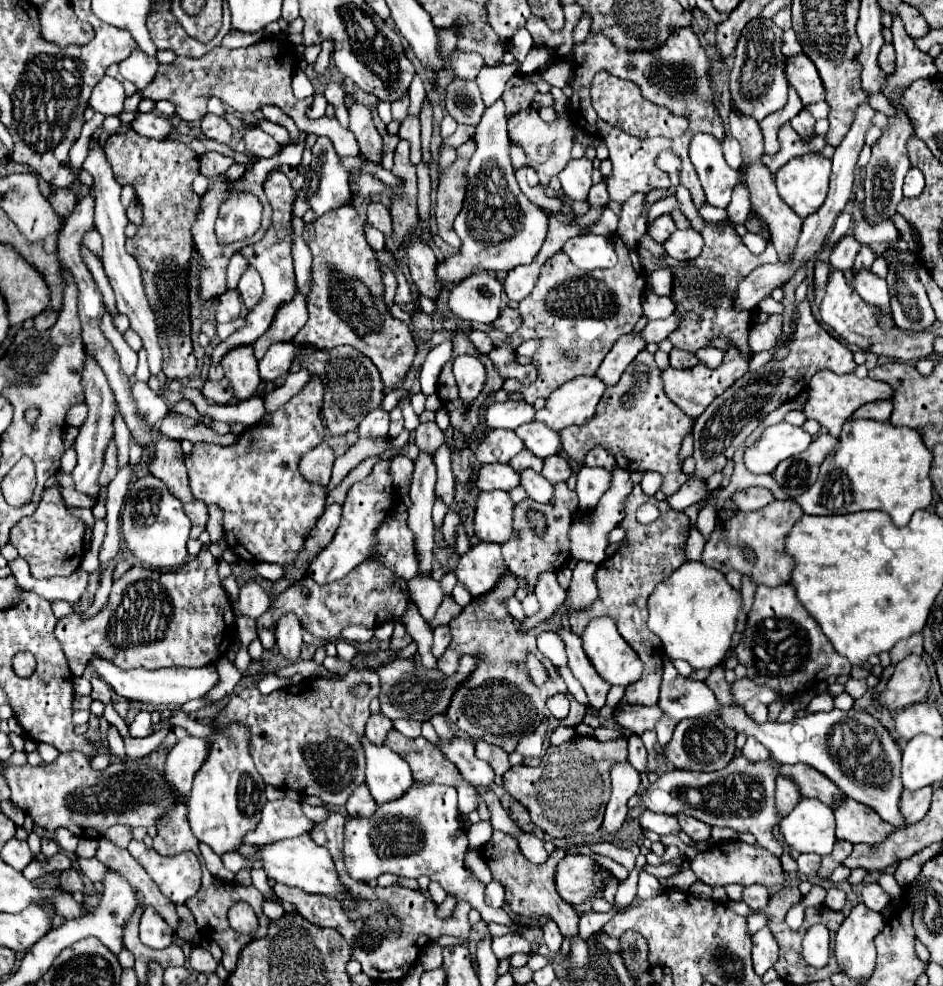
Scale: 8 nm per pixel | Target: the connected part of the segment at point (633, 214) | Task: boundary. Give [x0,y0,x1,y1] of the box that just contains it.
[490,193,646,403]

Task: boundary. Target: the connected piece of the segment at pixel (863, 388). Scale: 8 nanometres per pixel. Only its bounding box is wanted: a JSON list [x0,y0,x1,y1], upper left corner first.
[804,369,894,437]

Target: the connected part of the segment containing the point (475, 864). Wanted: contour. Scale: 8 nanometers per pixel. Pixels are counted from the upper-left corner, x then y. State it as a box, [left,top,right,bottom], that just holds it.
[466,849,492,885]

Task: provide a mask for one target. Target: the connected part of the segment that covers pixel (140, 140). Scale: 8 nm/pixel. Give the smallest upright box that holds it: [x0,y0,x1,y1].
[104,129,200,379]

